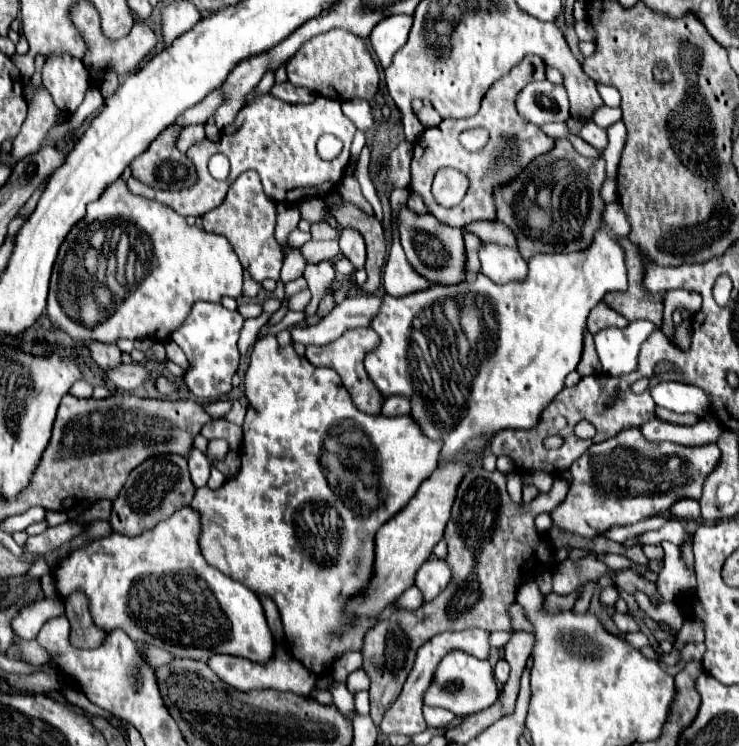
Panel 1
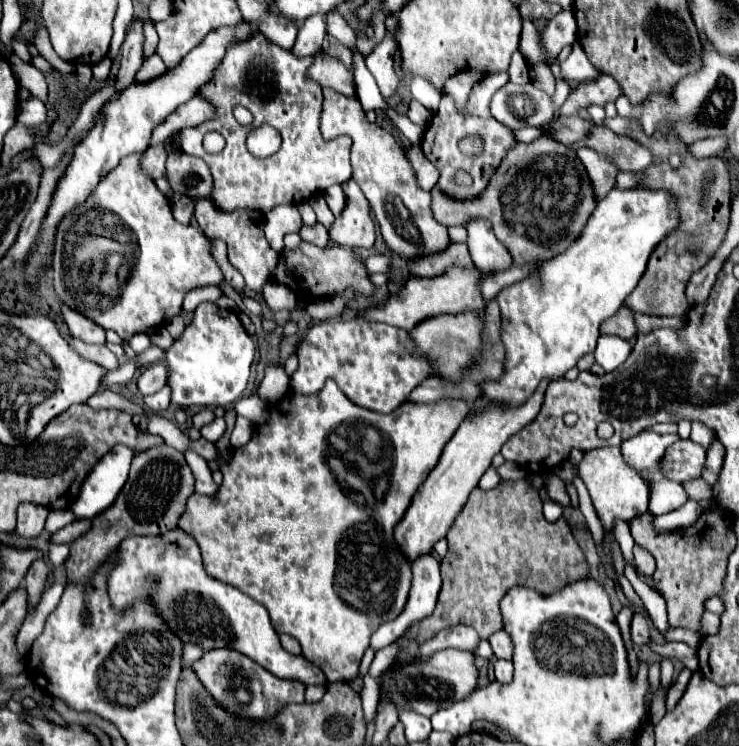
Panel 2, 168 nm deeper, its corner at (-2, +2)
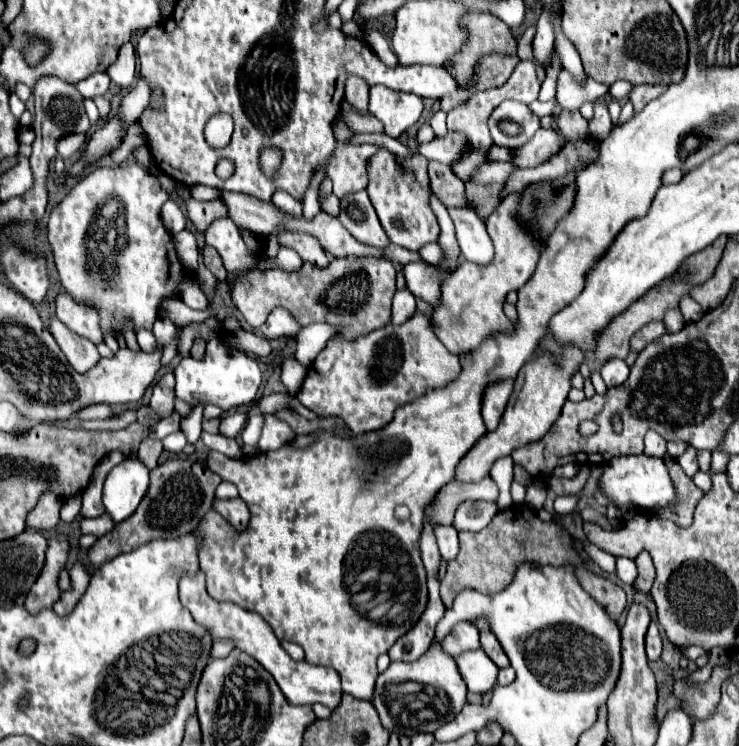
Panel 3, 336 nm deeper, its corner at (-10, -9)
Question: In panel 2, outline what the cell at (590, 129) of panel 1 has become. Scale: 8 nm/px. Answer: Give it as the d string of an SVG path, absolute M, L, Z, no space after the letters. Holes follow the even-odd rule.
M552 117L552 121L546 121L540 125L540 133L554 139L560 145L570 145L586 135L586 131L592 127L592 123L582 121L578 117Z

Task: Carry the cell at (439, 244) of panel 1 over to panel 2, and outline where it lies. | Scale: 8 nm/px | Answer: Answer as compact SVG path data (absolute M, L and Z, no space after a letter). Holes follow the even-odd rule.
M324 89L320 131L324 139L334 139L340 135L352 137L354 181L368 197L380 223L382 237L392 251L400 253L404 259L412 259L416 255L430 255L448 247L448 229L434 219L428 207L430 193L420 189L416 173L406 157L408 149L398 145L386 129L370 123L356 97L344 97L334 89Z

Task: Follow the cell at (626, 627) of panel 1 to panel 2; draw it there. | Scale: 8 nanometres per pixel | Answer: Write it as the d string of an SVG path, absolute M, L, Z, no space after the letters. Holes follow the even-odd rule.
M636 613L632 619L632 641L638 647L650 641L650 621L644 613Z

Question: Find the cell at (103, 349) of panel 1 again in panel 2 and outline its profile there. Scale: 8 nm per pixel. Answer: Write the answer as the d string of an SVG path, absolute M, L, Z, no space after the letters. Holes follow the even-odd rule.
M62 305L62 317L64 317L64 323L68 325L70 333L86 343L98 343L98 345L104 345L106 341L106 335L104 335L104 329L100 325L96 325L94 321L90 321L88 317L76 313L74 309L70 309L68 305Z

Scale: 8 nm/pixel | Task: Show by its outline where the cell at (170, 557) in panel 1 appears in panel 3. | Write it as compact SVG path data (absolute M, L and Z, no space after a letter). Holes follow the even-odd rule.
M198 570L192 576L182 576L180 578L180 600L184 600L184 606L190 610L192 618L196 624L204 626L212 640L232 640L236 648L252 656L256 662L268 670L284 696L288 698L290 704L324 704L330 710L336 708L336 702L340 702L342 688L340 688L340 678L336 676L336 670L324 668L324 666L312 666L308 662L294 662L286 650L282 648L280 640L276 640L270 624L256 612L244 610L238 604L232 602L218 602L206 592L206 582L204 582L204 572Z

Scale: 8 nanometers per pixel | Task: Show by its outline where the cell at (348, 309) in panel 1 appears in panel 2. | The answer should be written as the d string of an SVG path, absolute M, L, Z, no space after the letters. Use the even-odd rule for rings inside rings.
M450 267L446 269L442 275L438 277L430 277L430 279L408 279L406 285L402 287L400 293L390 295L388 303L380 309L366 309L360 311L358 315L368 319L368 321L380 321L380 323L388 323L392 327L398 329L406 329L410 331L412 327L416 327L416 323L430 319L430 317L438 317L438 315L454 315L454 313L464 313L464 311L482 311L486 307L486 299L482 297L480 291L480 283L486 277L486 273L482 273L476 267Z

